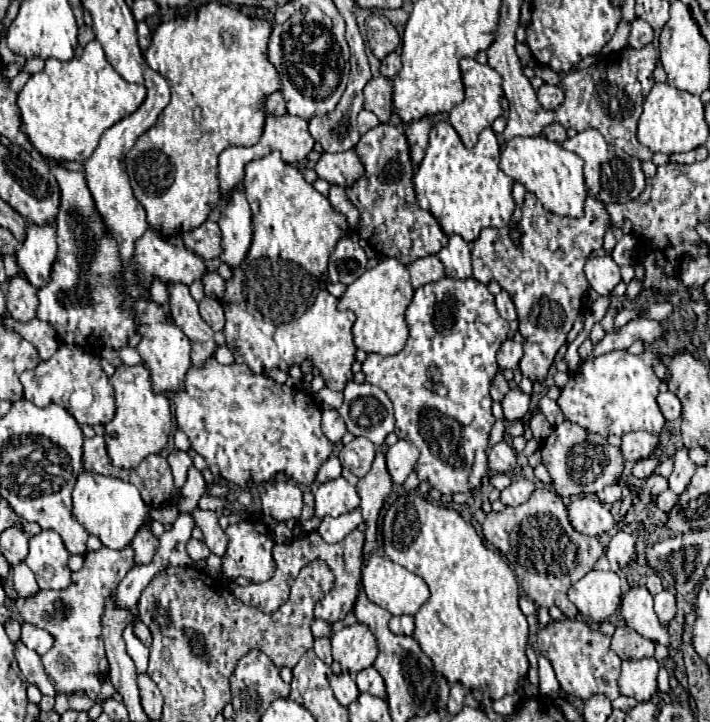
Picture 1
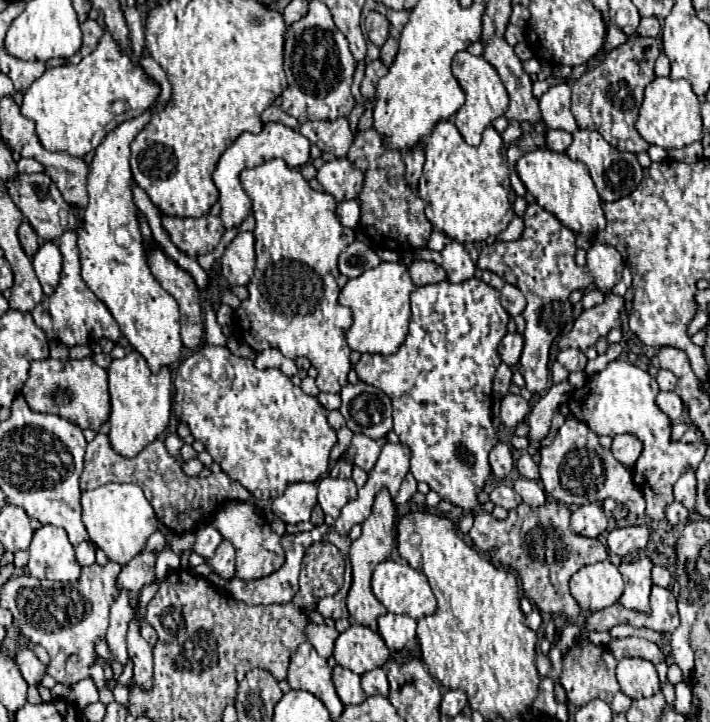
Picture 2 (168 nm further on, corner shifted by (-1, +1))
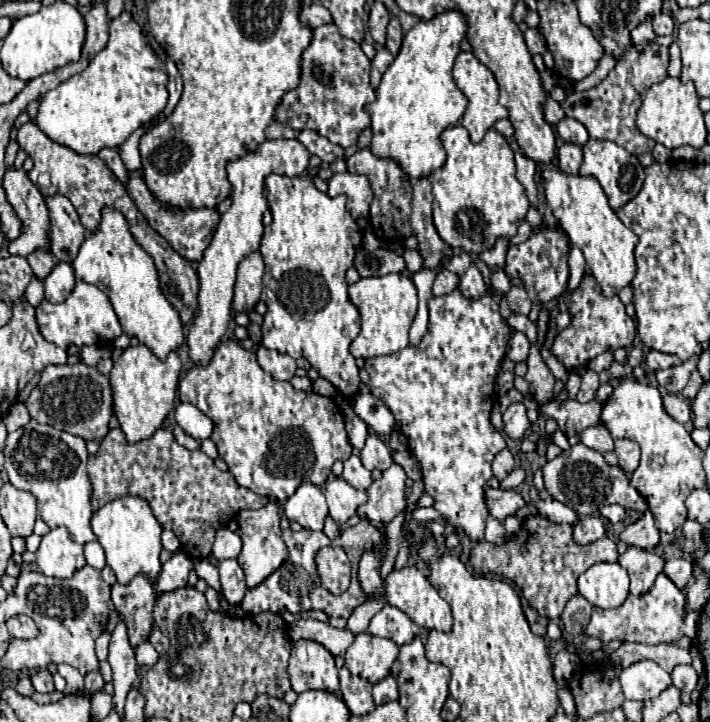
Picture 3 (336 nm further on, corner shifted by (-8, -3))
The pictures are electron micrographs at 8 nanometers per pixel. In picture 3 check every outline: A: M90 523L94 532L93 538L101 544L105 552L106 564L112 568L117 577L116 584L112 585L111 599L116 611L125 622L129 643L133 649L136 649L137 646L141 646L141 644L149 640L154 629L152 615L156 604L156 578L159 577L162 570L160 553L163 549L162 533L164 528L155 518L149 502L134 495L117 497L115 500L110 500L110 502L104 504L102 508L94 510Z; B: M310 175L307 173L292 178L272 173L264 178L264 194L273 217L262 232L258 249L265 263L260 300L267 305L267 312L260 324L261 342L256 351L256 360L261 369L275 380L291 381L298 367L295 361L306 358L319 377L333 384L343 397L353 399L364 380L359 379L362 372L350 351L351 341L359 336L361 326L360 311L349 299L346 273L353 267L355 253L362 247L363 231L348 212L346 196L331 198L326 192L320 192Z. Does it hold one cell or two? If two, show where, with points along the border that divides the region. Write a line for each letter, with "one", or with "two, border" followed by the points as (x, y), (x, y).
A: two, border (155, 581), (144, 573), (137, 573), (127, 583), (117, 582)
B: two, border (260, 345), (288, 354), (295, 360)

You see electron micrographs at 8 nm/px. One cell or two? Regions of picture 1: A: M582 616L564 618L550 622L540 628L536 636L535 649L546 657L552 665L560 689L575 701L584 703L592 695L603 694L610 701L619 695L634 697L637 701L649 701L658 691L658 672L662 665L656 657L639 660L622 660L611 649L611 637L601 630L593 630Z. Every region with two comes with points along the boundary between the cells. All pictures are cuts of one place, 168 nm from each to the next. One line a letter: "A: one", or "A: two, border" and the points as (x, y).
A: two, border (622, 660), (617, 678), (620, 694)

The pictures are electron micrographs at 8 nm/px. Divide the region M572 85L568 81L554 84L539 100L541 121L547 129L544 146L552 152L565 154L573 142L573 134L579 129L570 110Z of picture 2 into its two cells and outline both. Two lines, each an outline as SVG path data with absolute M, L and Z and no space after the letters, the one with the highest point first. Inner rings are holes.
M568 81L554 84L541 96L539 100L541 121L544 121L546 129L564 130L572 135L579 129L570 110L572 85L573 83Z
M547 129L545 131L545 147L552 152L565 154L573 142L573 135L564 130Z

